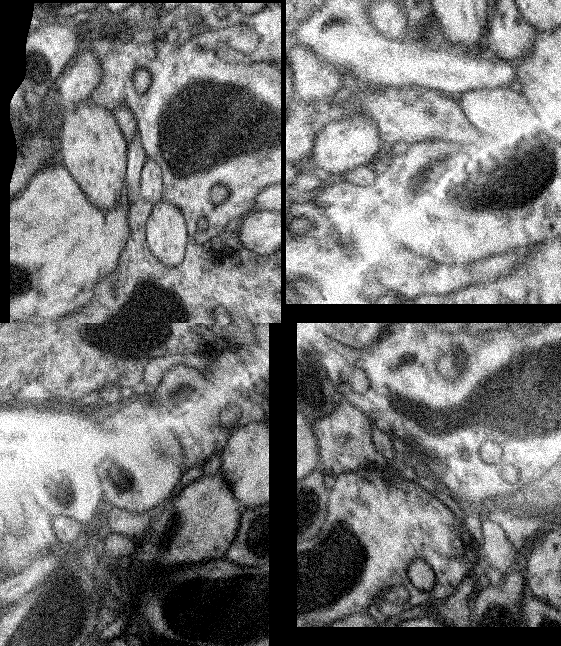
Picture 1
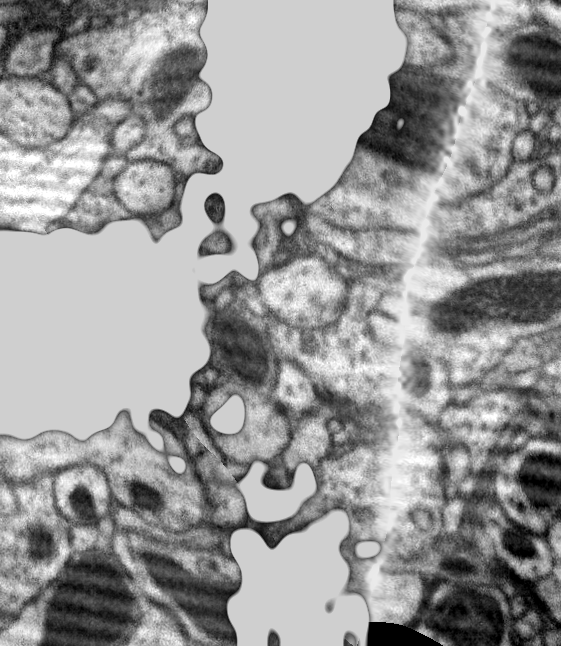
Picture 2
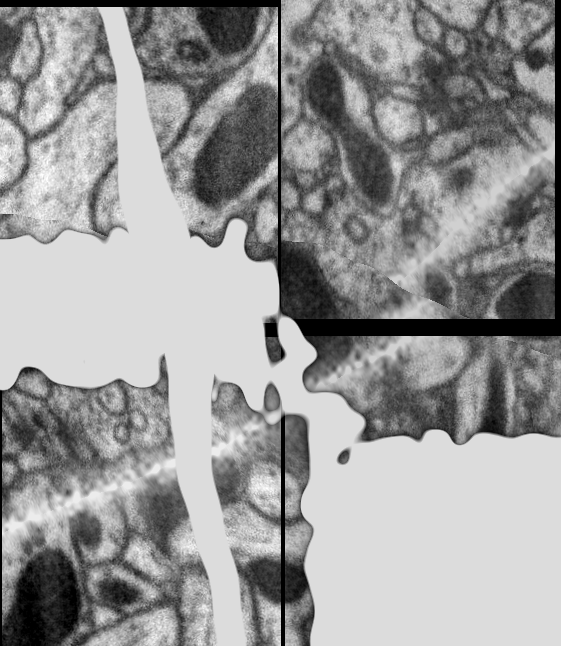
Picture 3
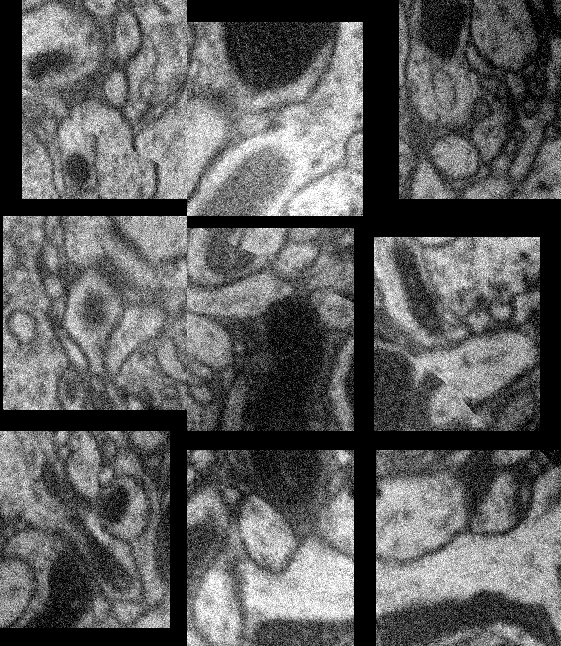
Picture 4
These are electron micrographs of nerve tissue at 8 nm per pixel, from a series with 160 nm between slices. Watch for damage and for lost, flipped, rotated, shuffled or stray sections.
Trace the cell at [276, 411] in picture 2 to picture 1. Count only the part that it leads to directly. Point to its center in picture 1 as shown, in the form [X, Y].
[261, 467]

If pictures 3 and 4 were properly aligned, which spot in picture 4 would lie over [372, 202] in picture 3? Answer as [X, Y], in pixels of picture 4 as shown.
[385, 255]

